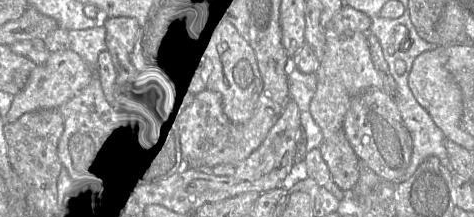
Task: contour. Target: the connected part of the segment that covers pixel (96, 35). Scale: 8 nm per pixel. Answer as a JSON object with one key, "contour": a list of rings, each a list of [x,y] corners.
{"contour":[[[98,26],[93,29],[68,31],[71,50],[77,53],[88,65],[95,67],[100,53],[108,51],[105,27]]]}

